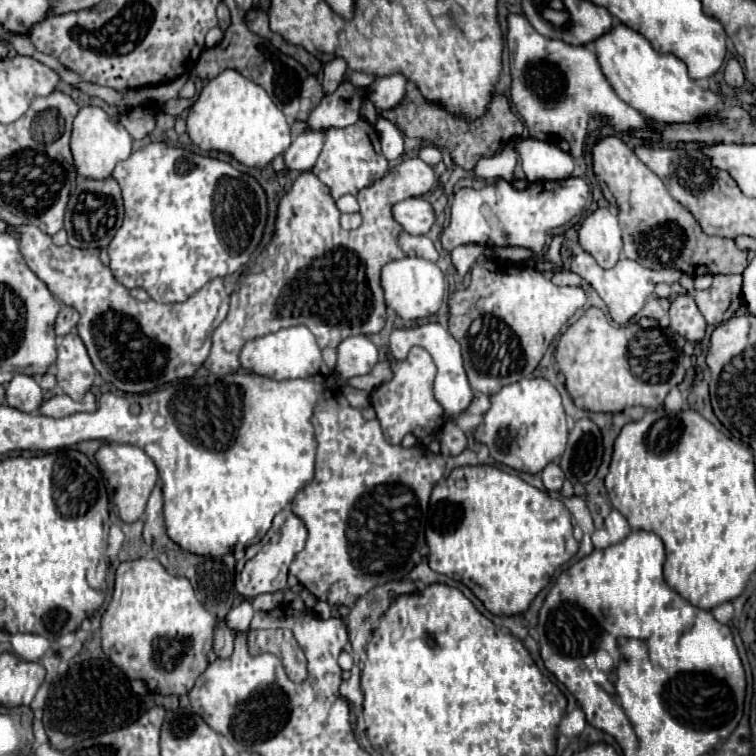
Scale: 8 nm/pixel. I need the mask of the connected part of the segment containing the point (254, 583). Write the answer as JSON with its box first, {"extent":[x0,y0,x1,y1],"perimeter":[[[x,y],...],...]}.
{"extent":[235,507,307,599],"perimeter":[[[289,507],[279,511],[273,519],[271,529],[265,533],[265,537],[257,545],[251,545],[245,551],[245,559],[237,563],[235,589],[247,599],[253,599],[259,593],[285,591],[287,589],[287,569],[293,557],[305,547],[305,539],[307,539],[307,529],[303,521]]]}

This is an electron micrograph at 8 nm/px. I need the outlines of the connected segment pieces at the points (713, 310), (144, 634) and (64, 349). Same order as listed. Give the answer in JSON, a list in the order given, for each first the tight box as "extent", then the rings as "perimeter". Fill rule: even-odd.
[{"extent":[683,275,741,327],"perimeter":[[[715,275],[713,285],[705,291],[697,291],[687,281],[683,285],[711,327],[721,325],[741,307],[741,275]]]},{"extent":[101,557,215,695],"perimeter":[[[151,557],[125,561],[117,567],[113,599],[101,619],[101,639],[105,655],[129,679],[145,681],[147,689],[159,695],[187,695],[195,679],[207,669],[207,655],[213,643],[215,617],[197,601],[187,577],[169,575],[167,569]]]},{"extent":[57,333,97,401],"perimeter":[[[77,333],[65,335],[57,355],[57,385],[61,393],[69,395],[73,401],[81,401],[81,397],[91,389],[95,375],[97,371],[81,337]]]}]

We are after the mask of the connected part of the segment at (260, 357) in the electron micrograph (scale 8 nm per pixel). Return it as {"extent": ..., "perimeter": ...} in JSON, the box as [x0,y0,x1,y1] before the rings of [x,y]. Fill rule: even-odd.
{"extent":[241,325,323,379],"perimeter":[[[297,325],[249,341],[241,351],[241,367],[247,369],[249,373],[257,373],[273,379],[297,379],[297,377],[309,379],[321,373],[323,359],[313,333],[307,327]]]}

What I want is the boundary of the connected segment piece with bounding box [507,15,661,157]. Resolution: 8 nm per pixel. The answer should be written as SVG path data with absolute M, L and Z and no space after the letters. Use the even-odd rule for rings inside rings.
M507 15L507 45L513 77L511 103L519 111L531 137L579 157L587 137L587 121L589 117L599 115L605 117L615 131L633 131L637 137L651 141L661 139L651 131L649 121L637 109L629 107L615 95L613 87L601 73L593 43L565 45L565 41L541 37L523 15Z

